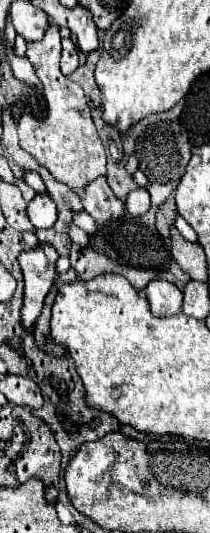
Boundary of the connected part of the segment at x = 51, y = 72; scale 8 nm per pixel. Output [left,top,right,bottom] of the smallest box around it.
[19,24,107,192]

